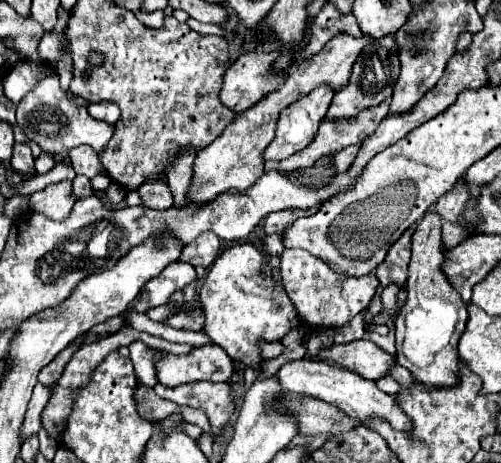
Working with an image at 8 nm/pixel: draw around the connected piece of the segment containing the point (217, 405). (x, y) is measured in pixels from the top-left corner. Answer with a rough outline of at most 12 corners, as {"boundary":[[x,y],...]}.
{"boundary":[[198,381],[154,391],[178,407],[202,409],[222,429],[236,407],[228,383]]}

